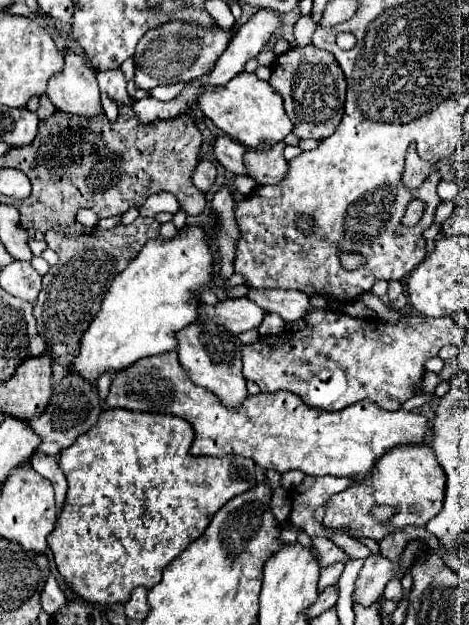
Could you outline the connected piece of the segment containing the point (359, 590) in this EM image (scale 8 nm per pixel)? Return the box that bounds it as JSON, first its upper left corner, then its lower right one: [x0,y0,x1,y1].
[353,554,399,604]

